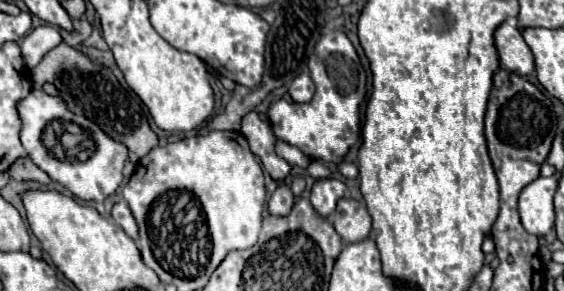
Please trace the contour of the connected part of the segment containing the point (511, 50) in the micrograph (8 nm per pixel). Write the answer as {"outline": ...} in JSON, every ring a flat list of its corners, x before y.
{"outline":[[508,18,496,28,494,46,506,70,520,76,528,76,530,72,534,72,534,56,520,34,516,18]]}

